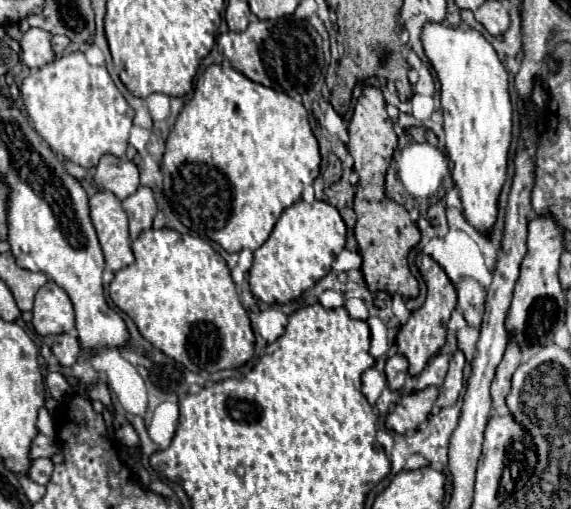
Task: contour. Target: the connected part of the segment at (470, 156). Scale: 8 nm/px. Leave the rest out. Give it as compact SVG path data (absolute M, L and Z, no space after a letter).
M424 24L422 32L422 46L426 58L430 60L436 76L440 80L440 96L442 96L442 112L444 112L444 132L446 132L446 152L448 158L454 162L452 178L460 188L462 196L462 210L466 220L482 230L488 232L496 222L496 204L502 184L506 180L506 166L508 166L508 150L512 142L512 104L508 96L508 72L500 62L498 54L494 52L492 44L474 28L454 28L450 24Z

